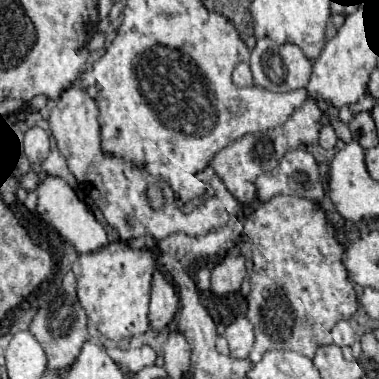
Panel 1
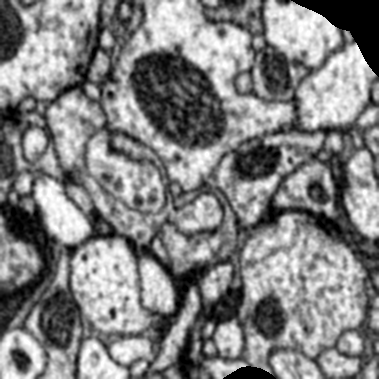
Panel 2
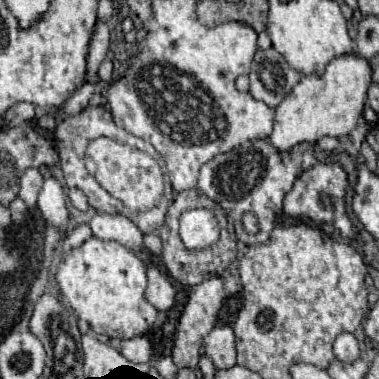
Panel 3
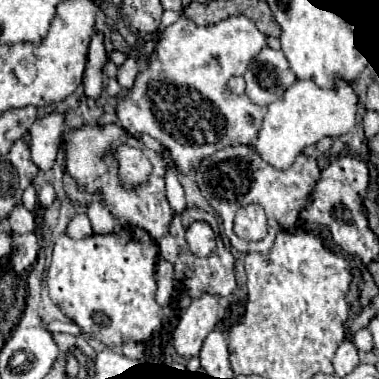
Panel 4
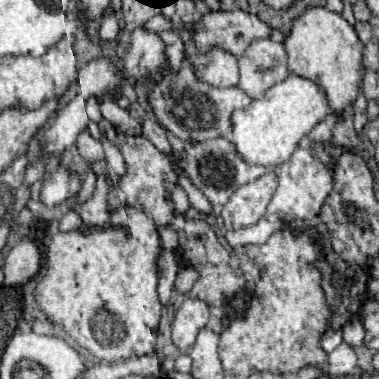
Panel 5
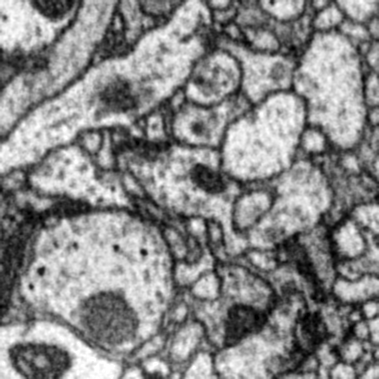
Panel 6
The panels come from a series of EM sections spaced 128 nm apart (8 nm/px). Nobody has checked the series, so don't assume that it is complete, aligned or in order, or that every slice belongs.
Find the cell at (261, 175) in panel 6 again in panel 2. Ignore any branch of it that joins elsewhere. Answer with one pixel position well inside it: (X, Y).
(331, 98)

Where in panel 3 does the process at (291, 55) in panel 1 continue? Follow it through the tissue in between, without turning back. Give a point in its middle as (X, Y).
(271, 79)

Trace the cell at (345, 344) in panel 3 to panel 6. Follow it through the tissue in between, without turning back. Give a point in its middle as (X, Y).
(344, 373)

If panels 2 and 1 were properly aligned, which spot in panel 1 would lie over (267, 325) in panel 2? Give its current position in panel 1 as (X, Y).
(273, 332)

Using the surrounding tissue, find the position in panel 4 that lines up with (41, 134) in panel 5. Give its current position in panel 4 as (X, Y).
(38, 124)

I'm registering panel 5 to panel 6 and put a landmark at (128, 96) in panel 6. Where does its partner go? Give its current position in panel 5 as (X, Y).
(125, 86)

